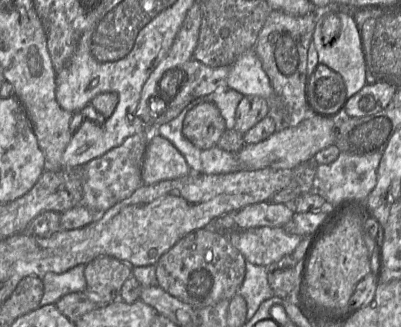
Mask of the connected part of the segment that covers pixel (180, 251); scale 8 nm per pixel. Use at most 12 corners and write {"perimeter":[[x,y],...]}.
{"perimeter":[[199,229],[155,265],[158,285],[194,309],[230,300],[247,261]]}

